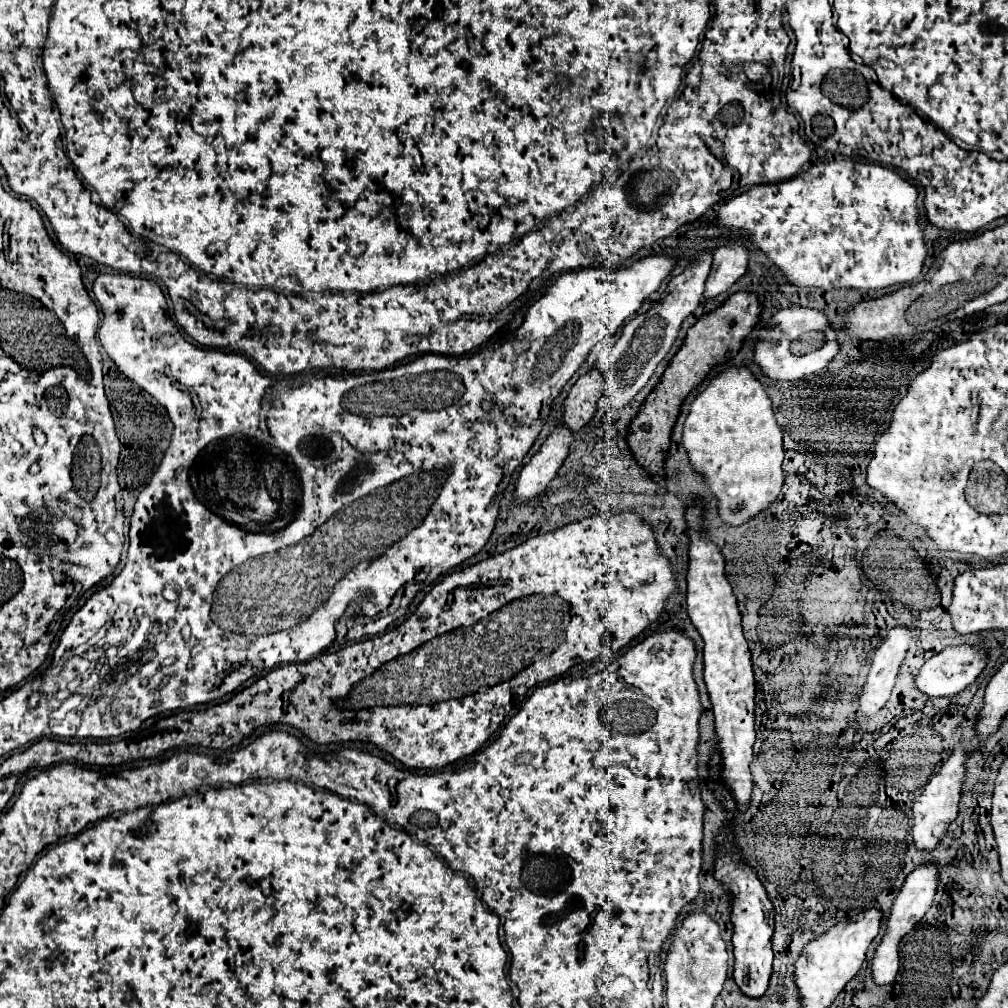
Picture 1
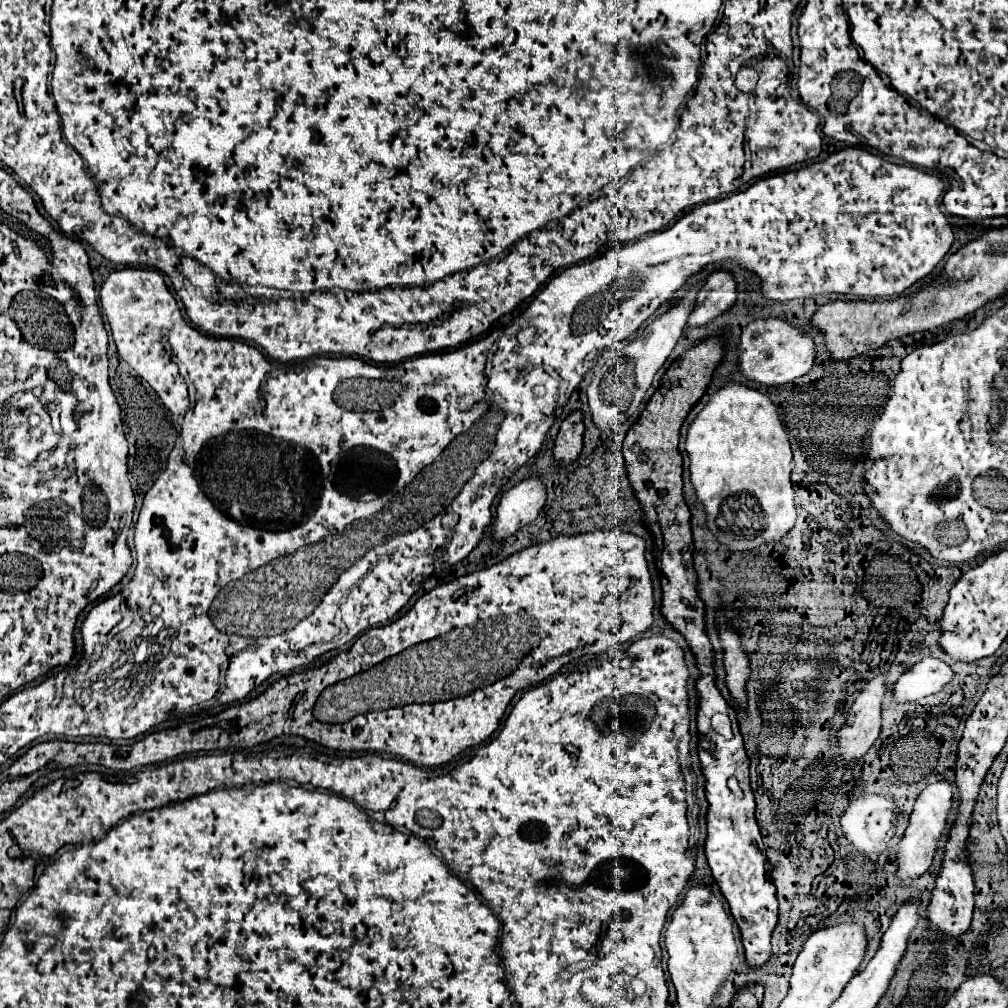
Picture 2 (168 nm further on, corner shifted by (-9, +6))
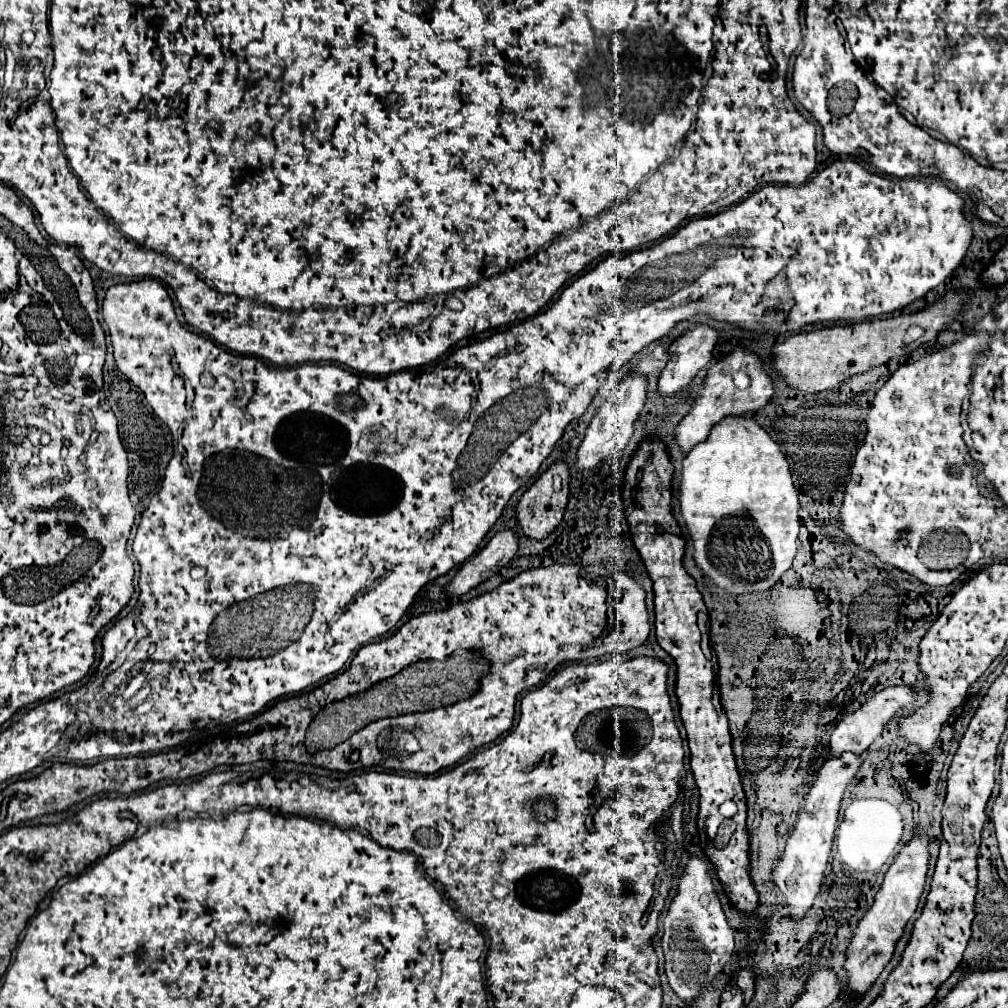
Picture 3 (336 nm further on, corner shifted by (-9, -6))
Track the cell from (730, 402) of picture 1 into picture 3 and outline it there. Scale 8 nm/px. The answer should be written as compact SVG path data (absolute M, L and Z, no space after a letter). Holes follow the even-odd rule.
M725 417L721 419L713 429L711 435L699 443L691 453L685 455L683 459L683 469L681 469L681 483L679 483L679 507L681 507L681 515L685 519L685 525L689 529L695 553L695 565L703 571L705 577L709 577L717 587L721 587L727 595L749 595L749 593L763 593L767 589L771 589L781 577L783 573L791 567L791 561L797 553L797 535L799 535L799 497L797 497L797 489L791 481L791 471L789 471L789 463L785 459L785 455L781 453L781 447L749 417Z

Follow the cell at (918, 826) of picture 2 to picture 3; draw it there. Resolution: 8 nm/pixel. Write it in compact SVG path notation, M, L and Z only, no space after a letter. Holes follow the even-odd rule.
M917 835L911 843L903 847L903 851L897 855L895 863L889 867L885 881L881 889L875 895L875 901L871 909L865 913L865 917L859 921L855 935L845 951L845 971L847 971L847 983L849 983L849 995L851 997L863 997L869 987L875 983L879 973L885 969L885 965L891 961L895 943L903 935L903 929L907 921L913 917L919 897L925 887L925 875L929 867L929 849L927 849L927 837Z

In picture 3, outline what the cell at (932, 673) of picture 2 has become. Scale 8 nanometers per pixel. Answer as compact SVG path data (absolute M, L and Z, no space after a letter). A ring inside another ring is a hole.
M887 687L881 693L875 693L855 713L851 713L845 719L839 721L839 725L831 733L831 739L829 739L829 745L827 745L829 753L825 755L825 759L835 757L835 753L843 753L843 751L851 751L855 755L861 755L875 741L875 737L881 735L883 725L887 721L891 721L893 717L897 717L897 709L907 707L909 703L913 703L913 699L915 699L915 691L911 687Z

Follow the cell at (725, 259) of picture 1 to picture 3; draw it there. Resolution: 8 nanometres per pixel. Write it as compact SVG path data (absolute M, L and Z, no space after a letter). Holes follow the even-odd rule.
M697 325L681 339L675 339L669 347L669 361L661 371L657 393L661 397L671 397L687 387L693 377L709 365L715 343L717 331L707 325Z

